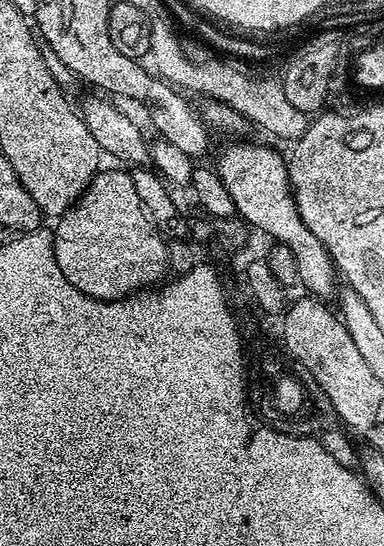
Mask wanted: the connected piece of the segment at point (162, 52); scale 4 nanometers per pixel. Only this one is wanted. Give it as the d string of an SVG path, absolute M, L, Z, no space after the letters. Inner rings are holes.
M159 18L153 19L152 29L150 30L150 61L155 75L162 80L167 80L169 84L180 90L187 90L189 93L200 92L201 97L214 96L217 100L225 100L228 104L235 104L239 112L247 110L252 112L252 121L262 129L273 132L276 136L281 136L287 142L294 142L307 130L310 123L309 113L302 110L294 110L294 106L286 98L286 90L279 79L268 81L256 80L251 84L248 79L252 72L247 63L240 62L237 68L232 68L228 76L232 80L216 80L216 72L207 64L206 61L196 61L186 49L180 45L180 36ZM189 88L189 89L188 89ZM192 91L192 92L191 92ZM236 96L249 96L248 100L239 100Z

